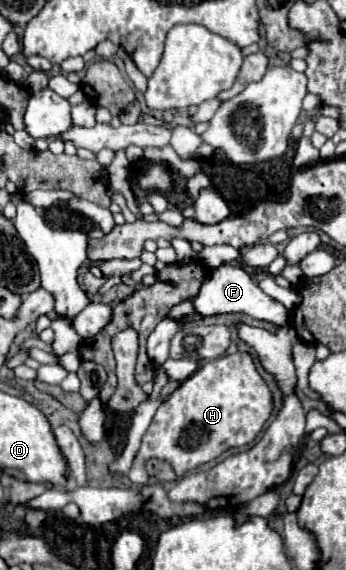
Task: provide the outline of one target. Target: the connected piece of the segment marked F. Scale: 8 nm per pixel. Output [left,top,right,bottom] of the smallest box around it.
[193,266,289,326]

